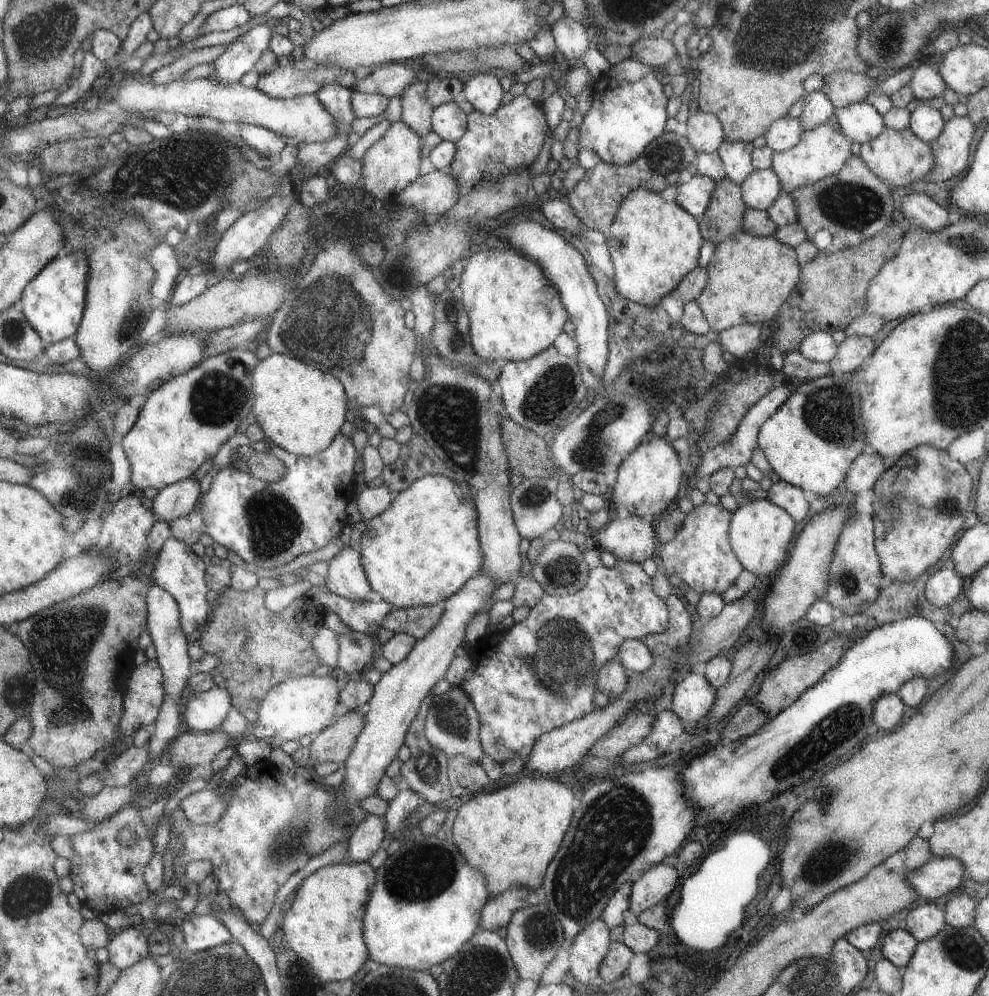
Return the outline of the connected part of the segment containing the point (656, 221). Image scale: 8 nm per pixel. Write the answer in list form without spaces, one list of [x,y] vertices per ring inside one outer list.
[[[645,189],[633,191],[620,204],[615,213],[615,220],[606,233],[606,246],[610,251],[614,265],[615,292],[634,305],[650,309],[659,305],[661,300],[676,289],[684,276],[699,267],[699,253],[704,241],[698,222],[699,220],[694,219],[675,202],[665,201],[658,193]]]

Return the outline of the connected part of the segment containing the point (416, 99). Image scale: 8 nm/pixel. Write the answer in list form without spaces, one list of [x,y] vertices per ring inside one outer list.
[[[418,80],[402,97],[403,121],[426,137],[431,135],[435,106],[428,97],[429,83]]]

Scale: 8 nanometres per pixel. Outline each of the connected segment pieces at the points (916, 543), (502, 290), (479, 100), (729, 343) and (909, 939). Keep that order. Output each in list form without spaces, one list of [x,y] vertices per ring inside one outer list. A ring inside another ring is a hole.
[[[921,445],[900,456],[898,461],[880,476],[871,490],[874,494],[874,547],[881,563],[881,572],[892,581],[910,583],[934,566],[946,551],[953,547],[963,529],[970,507],[972,480],[963,464],[951,460],[945,451]]]
[[[506,245],[491,250],[483,248],[478,254],[471,256],[463,272],[459,293],[471,319],[473,352],[476,357],[485,360],[498,362],[502,360],[505,363],[529,360],[553,345],[566,322],[569,322],[559,293],[548,283],[539,265]]]
[[[476,73],[466,76],[466,89],[462,98],[472,103],[474,109],[490,115],[502,105],[504,91],[498,73]]]
[[[743,323],[736,327],[725,329],[719,333],[717,341],[732,356],[738,359],[748,357],[762,344],[762,330],[756,323]]]
[[[904,929],[891,931],[882,940],[882,958],[903,970],[912,959],[918,942]]]

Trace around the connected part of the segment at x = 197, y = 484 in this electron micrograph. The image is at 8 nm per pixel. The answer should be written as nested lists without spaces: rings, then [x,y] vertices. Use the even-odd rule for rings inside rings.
[[[188,478],[162,489],[154,500],[156,517],[172,522],[176,518],[191,515],[206,491],[201,482],[198,478]]]

